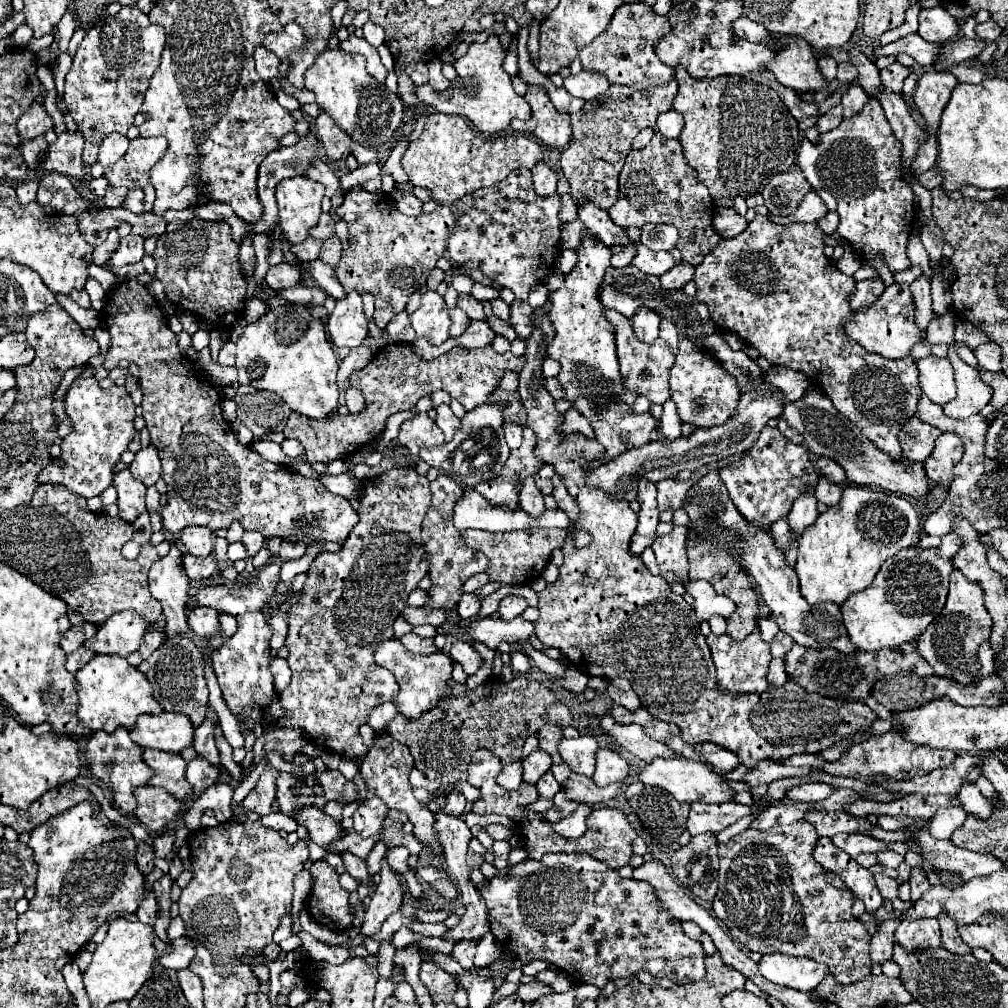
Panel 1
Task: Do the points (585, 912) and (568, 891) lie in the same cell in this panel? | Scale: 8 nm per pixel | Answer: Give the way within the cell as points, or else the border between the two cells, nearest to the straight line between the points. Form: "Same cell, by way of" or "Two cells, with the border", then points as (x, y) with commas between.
Same cell, by way of (577, 903)

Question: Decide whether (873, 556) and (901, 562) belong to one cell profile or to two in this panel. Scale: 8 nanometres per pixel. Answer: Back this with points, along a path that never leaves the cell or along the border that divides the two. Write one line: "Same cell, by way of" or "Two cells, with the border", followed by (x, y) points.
Two cells, with the border (856, 592), (860, 592), (867, 588), (867, 586), (870, 586), (880, 567), (889, 558), (892, 558), (897, 552), (905, 548), (916, 546)

